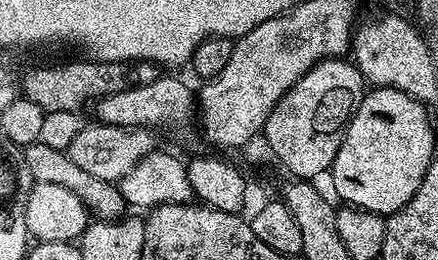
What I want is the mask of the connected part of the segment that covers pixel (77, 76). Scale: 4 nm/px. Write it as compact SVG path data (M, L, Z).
M85 59L87 61L67 61L64 65L39 65L27 78L22 78L21 93L37 107L41 107L44 113L51 112L75 112L85 110L84 108L100 97L117 95L117 91L133 91L133 87L146 87L153 83L161 75L160 66L151 61L97 61Z

